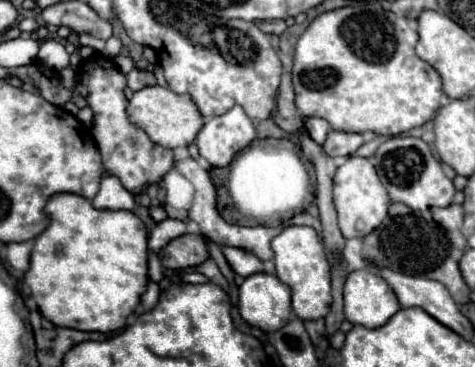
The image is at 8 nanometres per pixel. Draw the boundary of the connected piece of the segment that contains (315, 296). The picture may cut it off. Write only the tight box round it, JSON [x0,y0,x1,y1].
[272,227,332,321]

